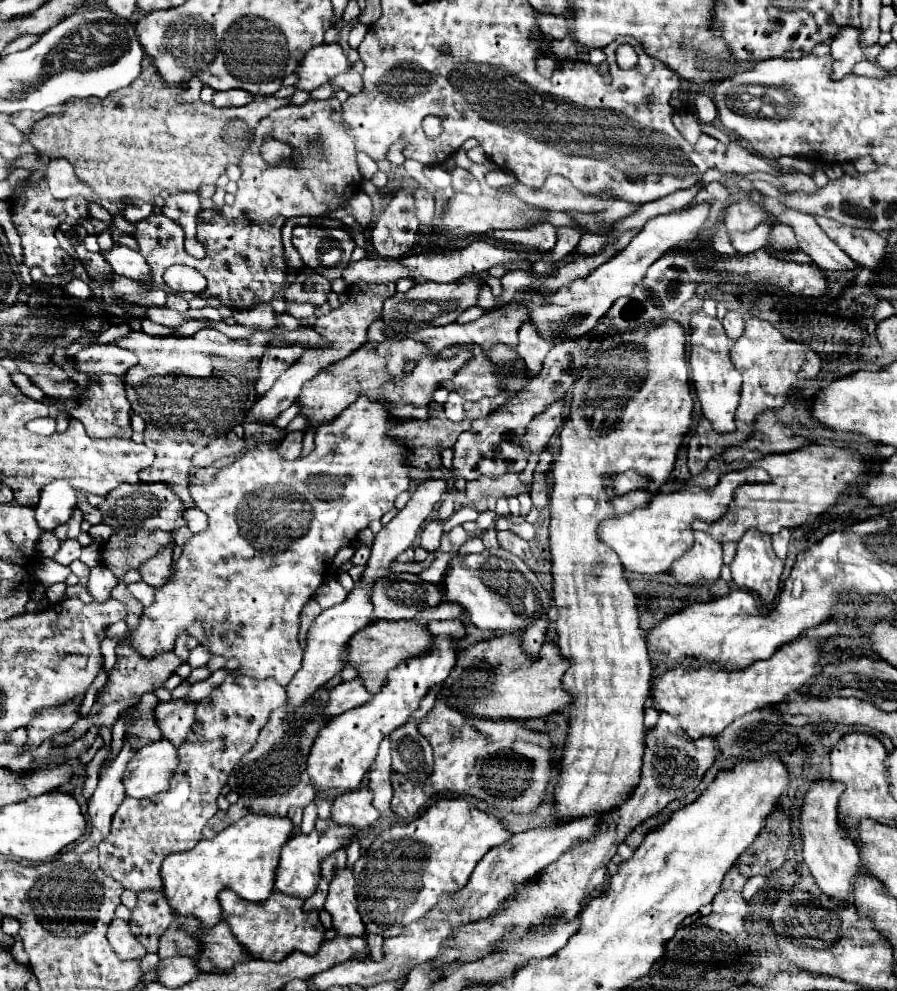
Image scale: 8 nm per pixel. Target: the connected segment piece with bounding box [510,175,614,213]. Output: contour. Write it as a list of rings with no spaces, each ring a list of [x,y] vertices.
[[[551,175],[540,188],[530,188],[522,183],[516,183],[510,187],[514,195],[518,195],[522,201],[550,211],[604,211],[608,209],[614,199],[606,193],[602,197],[594,195],[582,195],[578,189],[572,187],[572,183],[561,175]]]

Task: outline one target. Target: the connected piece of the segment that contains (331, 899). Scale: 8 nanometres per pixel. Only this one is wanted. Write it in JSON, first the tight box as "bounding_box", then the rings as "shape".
{"bounding_box":[324,869,366,937],"shape":[[[350,869],[338,871],[332,879],[324,909],[332,915],[332,929],[336,935],[366,937],[366,925],[358,913],[354,875]]]}

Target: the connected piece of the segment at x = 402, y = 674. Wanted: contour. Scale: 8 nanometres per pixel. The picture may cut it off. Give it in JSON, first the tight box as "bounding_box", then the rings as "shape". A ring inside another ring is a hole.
{"bounding_box":[308,619,466,791],"shape":[[[446,619],[446,621],[430,621],[426,627],[432,635],[432,643],[424,655],[418,655],[416,659],[408,659],[408,663],[402,663],[396,667],[396,671],[388,673],[388,683],[372,695],[372,699],[360,707],[354,707],[352,711],[346,711],[338,715],[336,719],[330,719],[324,725],[324,731],[316,737],[316,743],[312,745],[310,757],[308,757],[308,775],[310,783],[314,787],[322,789],[340,789],[340,791],[354,791],[360,787],[364,775],[370,771],[378,745],[384,739],[384,733],[388,735],[404,725],[408,721],[408,715],[418,709],[422,697],[436,685],[442,685],[444,679],[450,675],[452,667],[456,665],[458,647],[456,641],[466,633],[462,619]]]}

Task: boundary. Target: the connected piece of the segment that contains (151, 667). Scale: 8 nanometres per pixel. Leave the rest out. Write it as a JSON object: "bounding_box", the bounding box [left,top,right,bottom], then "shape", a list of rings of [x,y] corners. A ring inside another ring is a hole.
{"bounding_box":[86,643,180,729],"shape":[[[120,643],[116,647],[116,655],[118,655],[118,661],[114,665],[114,669],[110,671],[110,677],[108,677],[108,683],[104,687],[104,693],[102,697],[96,699],[86,723],[94,725],[94,727],[108,727],[112,729],[112,725],[130,709],[134,707],[140,697],[148,691],[156,691],[158,687],[164,685],[164,681],[174,673],[174,669],[180,665],[180,659],[174,655],[174,653],[164,653],[152,661],[146,661],[146,659],[140,659],[136,657],[136,653],[132,651],[130,645],[126,643]]]}

